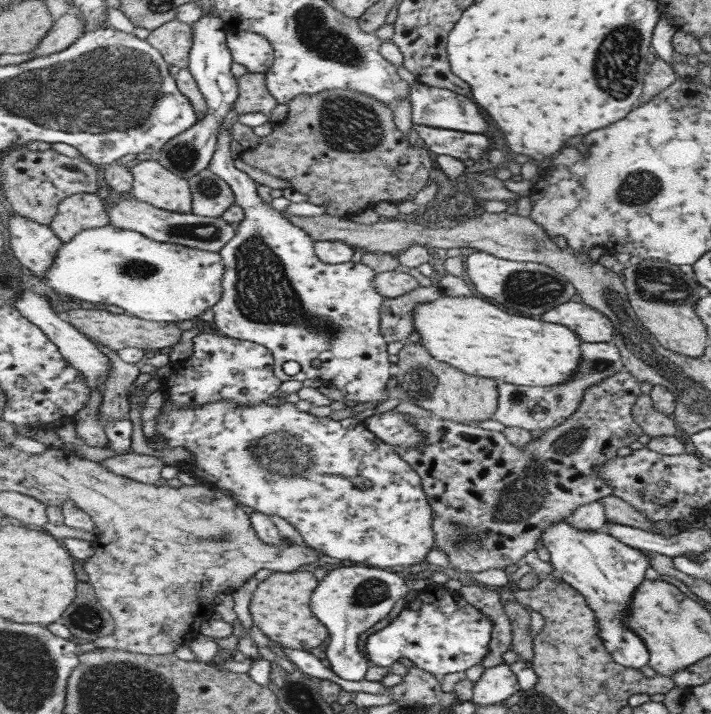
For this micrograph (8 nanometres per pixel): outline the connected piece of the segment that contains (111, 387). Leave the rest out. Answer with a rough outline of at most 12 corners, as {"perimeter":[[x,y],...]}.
{"perimeter":[[95,343],[113,370],[103,391],[102,424],[129,418],[129,390],[137,364]]}

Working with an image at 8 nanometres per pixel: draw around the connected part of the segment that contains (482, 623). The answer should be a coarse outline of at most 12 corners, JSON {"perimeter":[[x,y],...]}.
{"perimeter":[[424,582],[365,658],[442,677],[483,664],[491,617]]}

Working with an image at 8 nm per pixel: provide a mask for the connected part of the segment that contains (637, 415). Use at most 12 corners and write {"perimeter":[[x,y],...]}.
{"perimeter":[[639,394],[634,421],[649,437],[673,436],[672,416],[653,409]]}

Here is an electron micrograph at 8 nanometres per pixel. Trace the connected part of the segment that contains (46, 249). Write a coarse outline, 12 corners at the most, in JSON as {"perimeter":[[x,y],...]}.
{"perimeter":[[17,214],[8,234],[19,262],[45,278],[63,248],[50,226]]}

